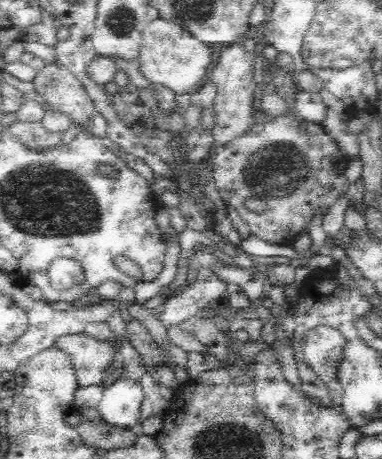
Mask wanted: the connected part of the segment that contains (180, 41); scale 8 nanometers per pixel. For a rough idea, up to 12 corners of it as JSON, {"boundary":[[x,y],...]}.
{"boundary":[[177,19],[144,28],[141,75],[177,94],[209,78],[209,45]]}

